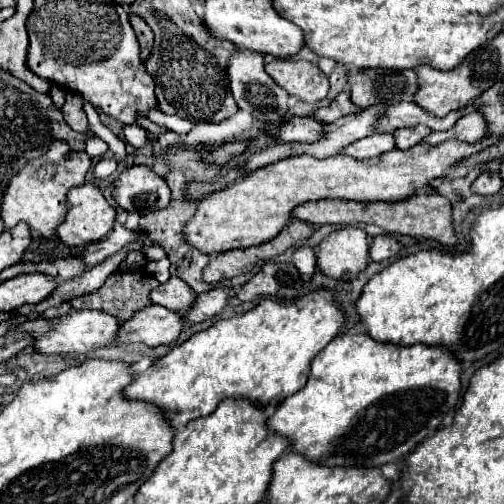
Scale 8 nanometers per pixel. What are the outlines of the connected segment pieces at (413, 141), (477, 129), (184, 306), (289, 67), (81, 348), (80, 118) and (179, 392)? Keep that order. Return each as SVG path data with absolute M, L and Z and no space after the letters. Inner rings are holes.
M412 126L412 128L400 128L394 132L396 136L396 146L400 150L408 150L412 146L416 146L418 142L422 142L426 136L430 134L430 130L426 126Z
M472 110L472 112L464 114L464 118L460 118L460 122L456 122L456 126L452 130L432 132L424 142L428 142L428 144L440 144L440 142L452 140L452 138L462 140L462 142L478 142L486 134L488 134L488 122L486 122L486 118L478 110Z
M172 276L166 284L152 290L152 302L154 304L160 304L160 306L164 306L172 312L178 312L178 314L190 310L194 300L196 300L194 290L184 280L176 278L176 276Z
M274 60L266 64L266 72L280 84L290 96L304 102L318 102L328 96L328 76L306 60Z
M78 310L56 320L30 320L18 326L18 330L34 334L36 336L34 348L42 354L74 354L74 352L88 354L92 350L110 346L120 332L120 322L110 314L102 314L96 310Z
M72 92L66 94L66 104L62 106L62 114L64 114L64 120L68 122L68 126L72 126L72 130L76 130L76 132L88 130L86 112L82 108L82 98L78 94L72 94Z
M318 290L292 304L282 304L270 298L262 298L260 304L230 320L218 320L208 330L202 330L190 336L180 346L174 346L168 354L158 358L144 374L138 374L124 390L124 398L128 400L142 400L154 404L156 408L164 410L166 420L174 430L180 430L186 422L208 416L216 410L216 406L226 398L250 398L252 404L264 406L274 398L288 398L304 388L308 380L308 370L312 358L338 334L344 322L344 312L338 302L332 298L330 292Z

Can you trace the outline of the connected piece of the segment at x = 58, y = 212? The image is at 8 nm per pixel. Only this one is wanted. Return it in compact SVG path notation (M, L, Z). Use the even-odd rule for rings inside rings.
M54 142L50 150L20 170L16 178L8 184L2 202L2 218L4 226L12 228L18 222L28 222L32 230L40 232L44 238L54 238L56 228L64 222L68 214L68 190L74 186L84 184L84 176L90 170L92 160L86 152L72 152L66 142Z

